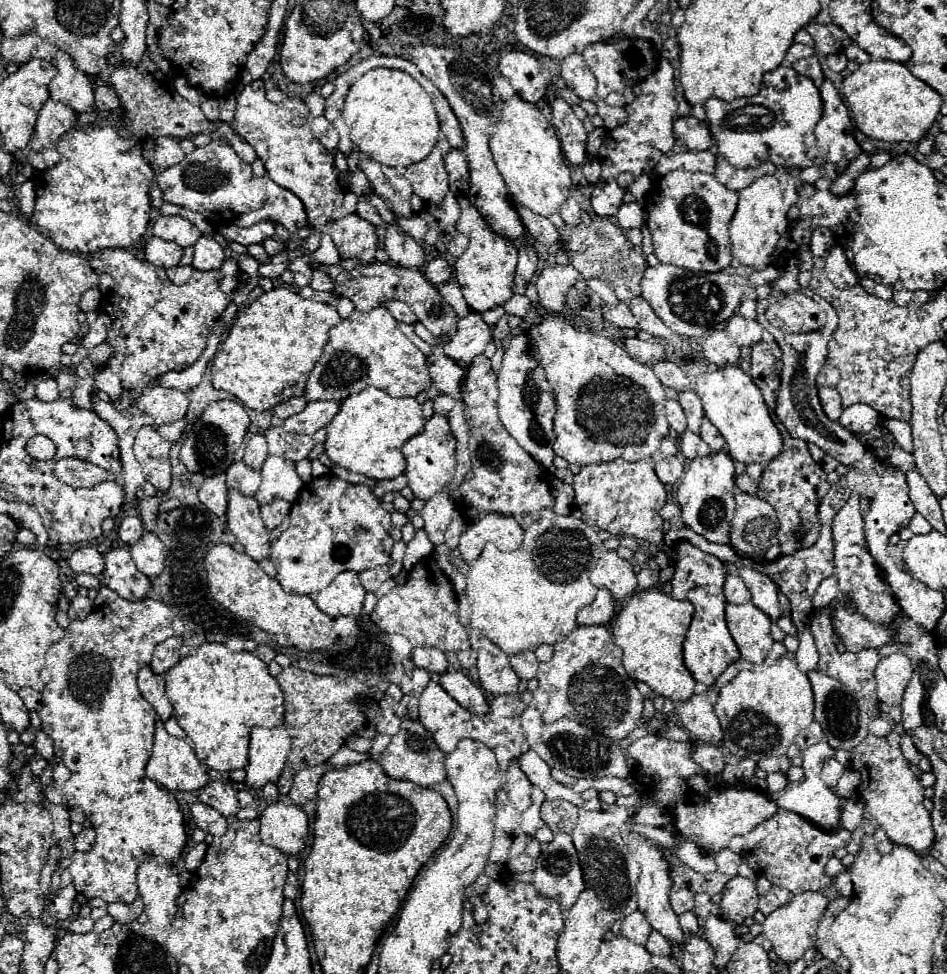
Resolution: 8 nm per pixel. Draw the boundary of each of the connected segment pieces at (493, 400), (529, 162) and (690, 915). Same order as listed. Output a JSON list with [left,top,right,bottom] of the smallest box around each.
[[459,355,555,529],[489,99,571,217],[679,911,699,935]]

